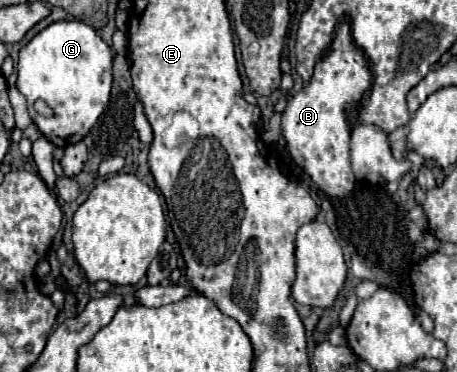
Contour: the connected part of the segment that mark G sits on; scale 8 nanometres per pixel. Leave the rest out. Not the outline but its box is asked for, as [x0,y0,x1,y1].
[17,22,113,146]

